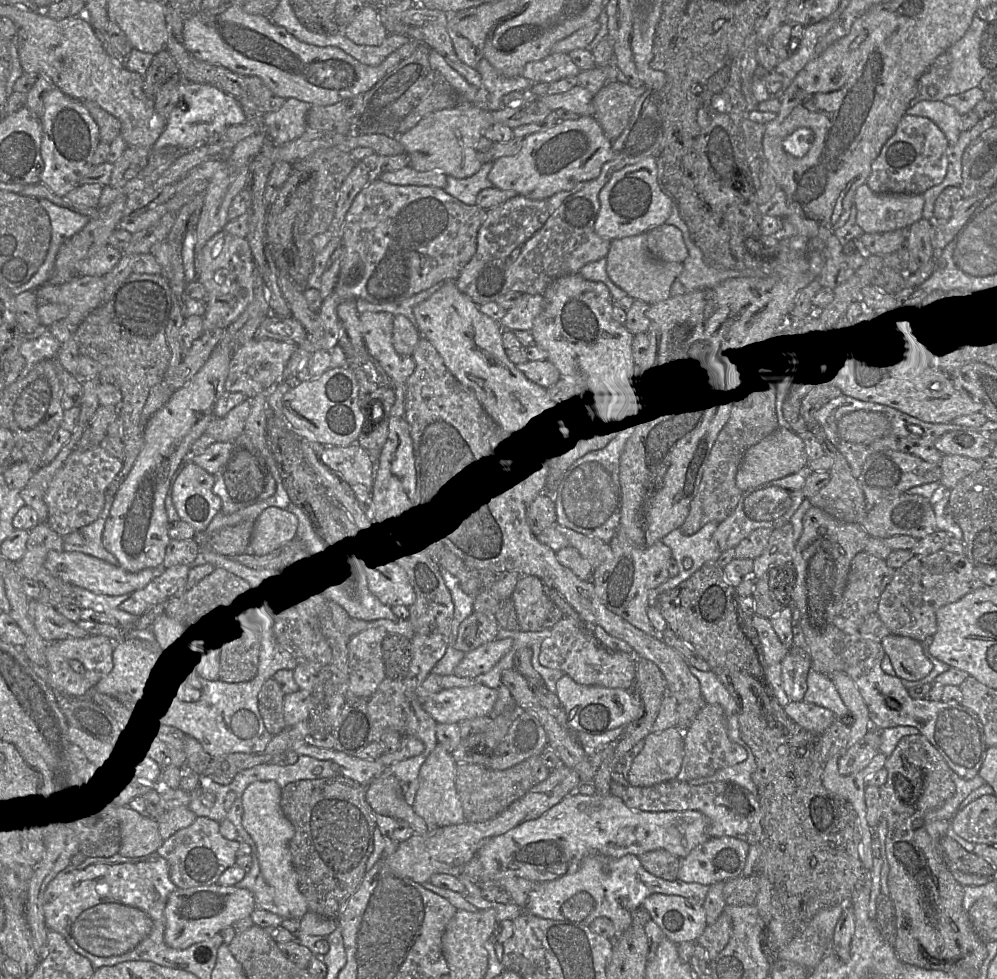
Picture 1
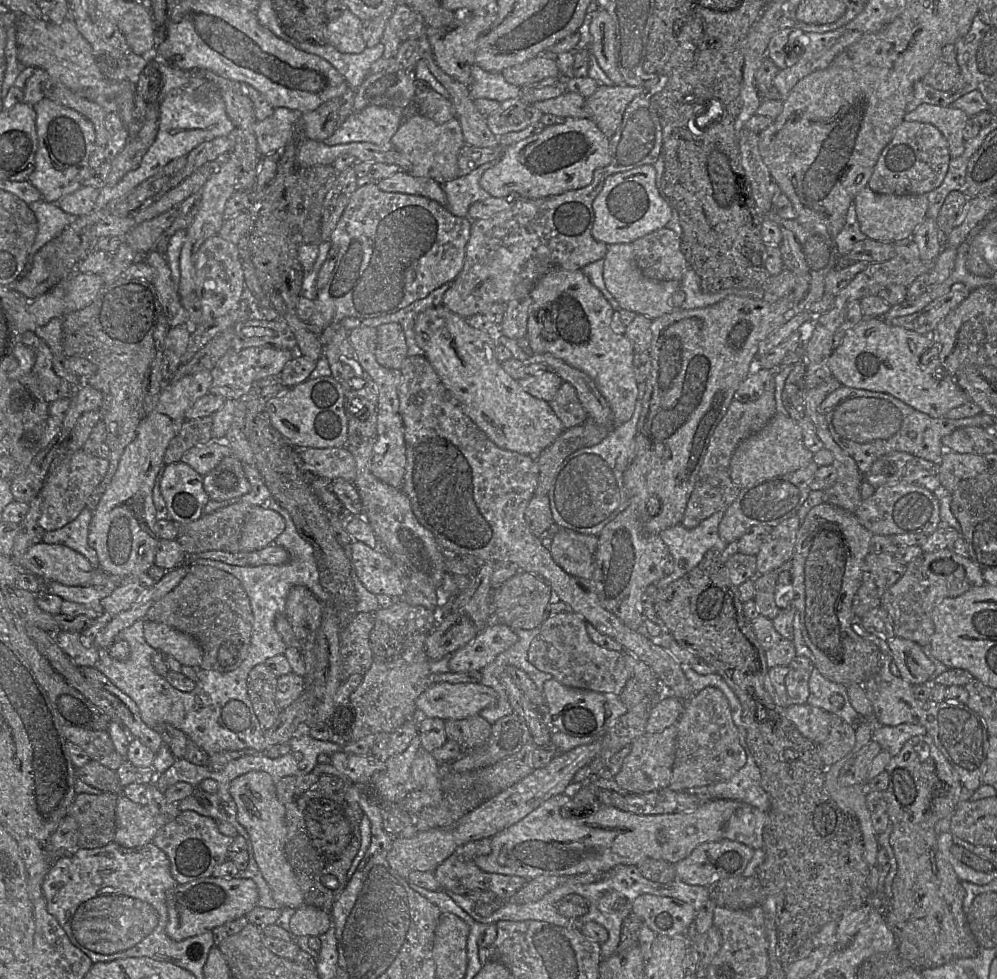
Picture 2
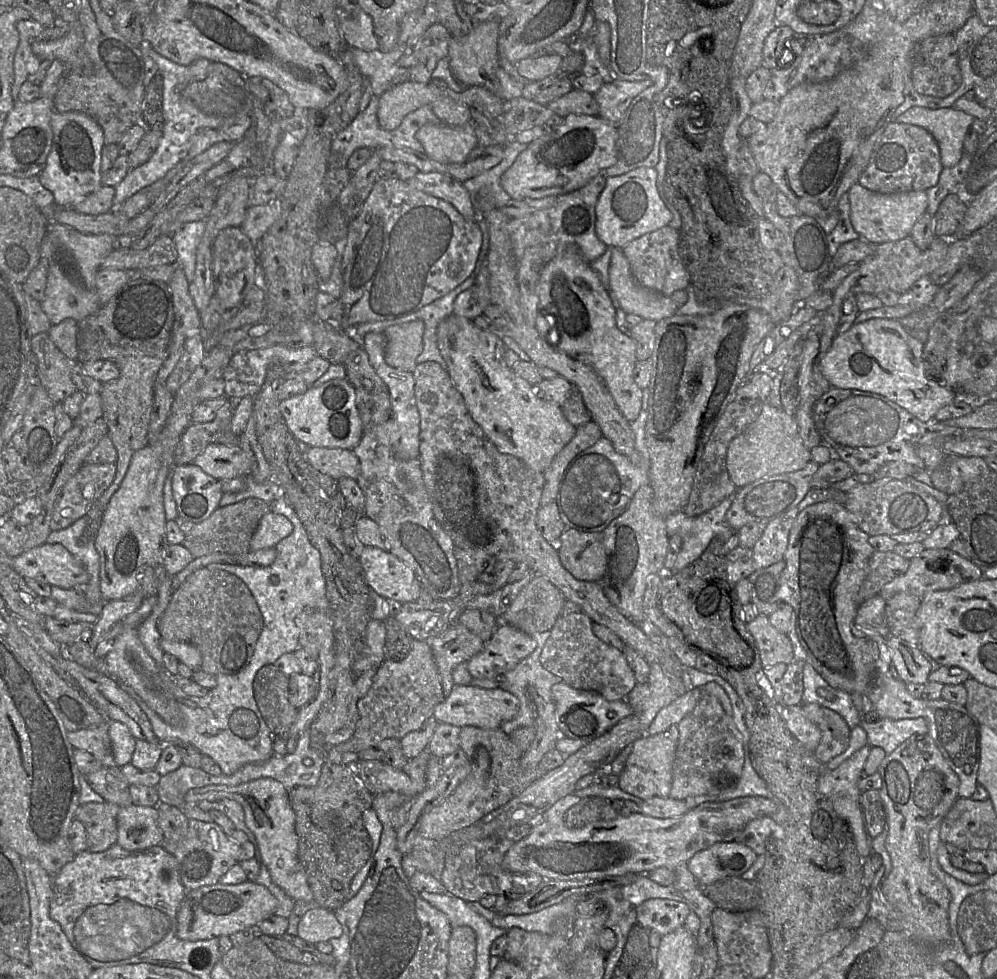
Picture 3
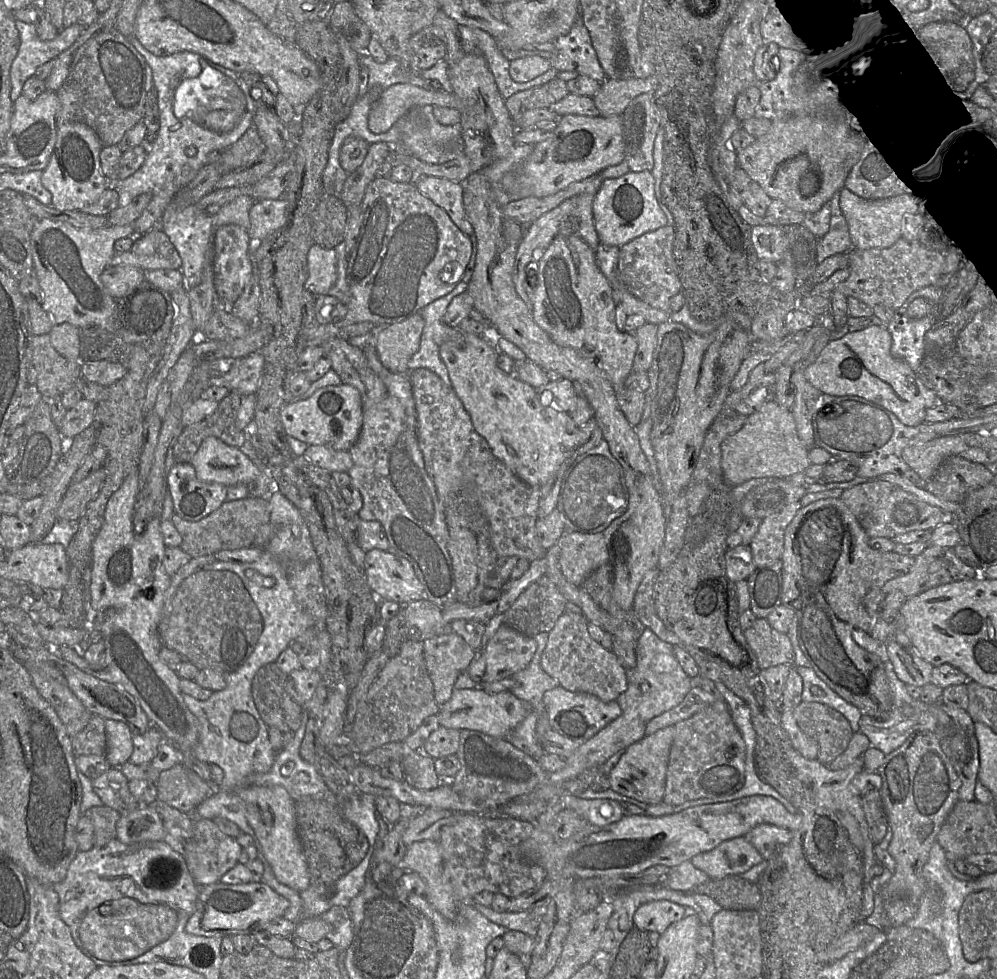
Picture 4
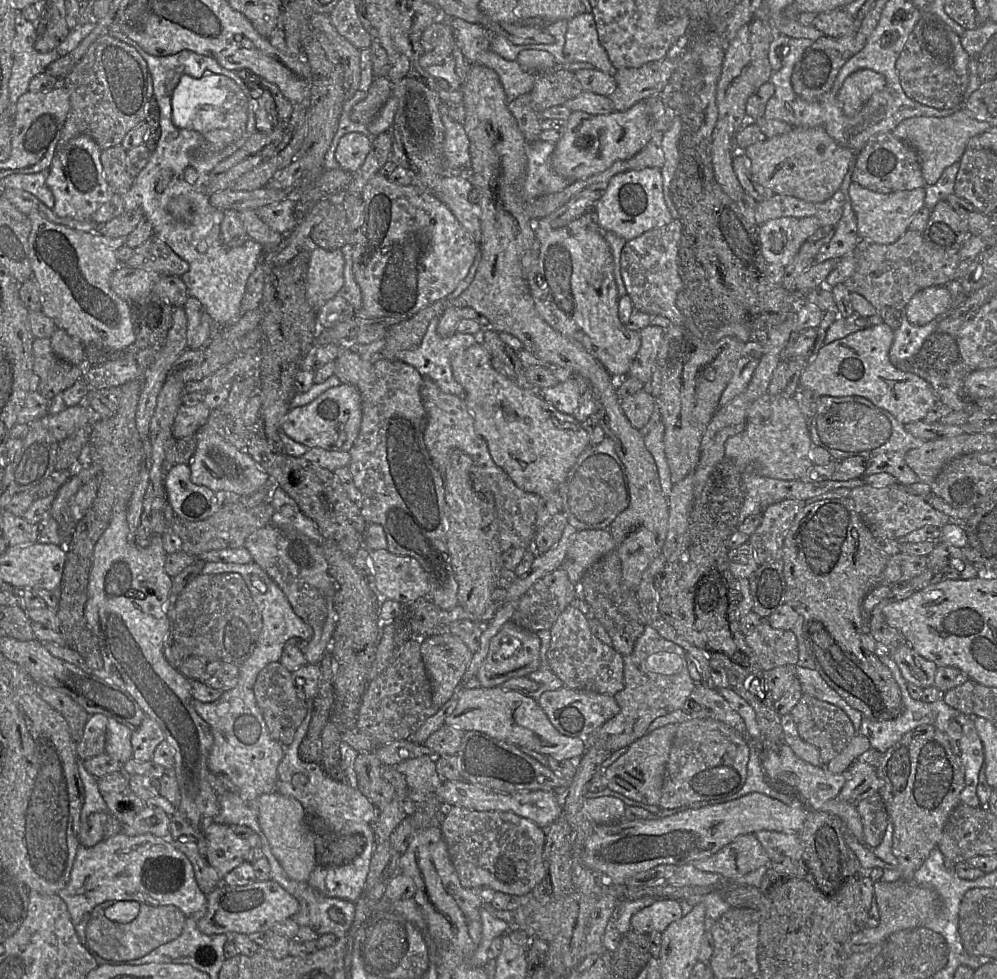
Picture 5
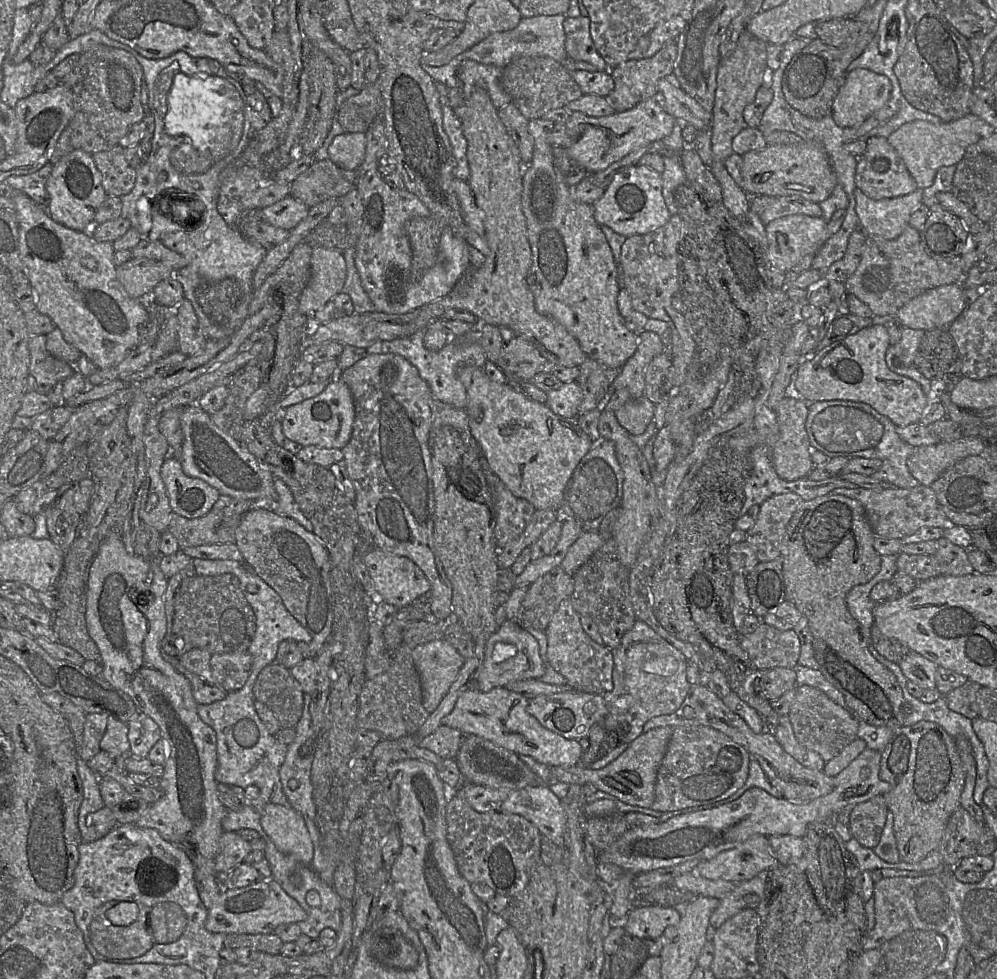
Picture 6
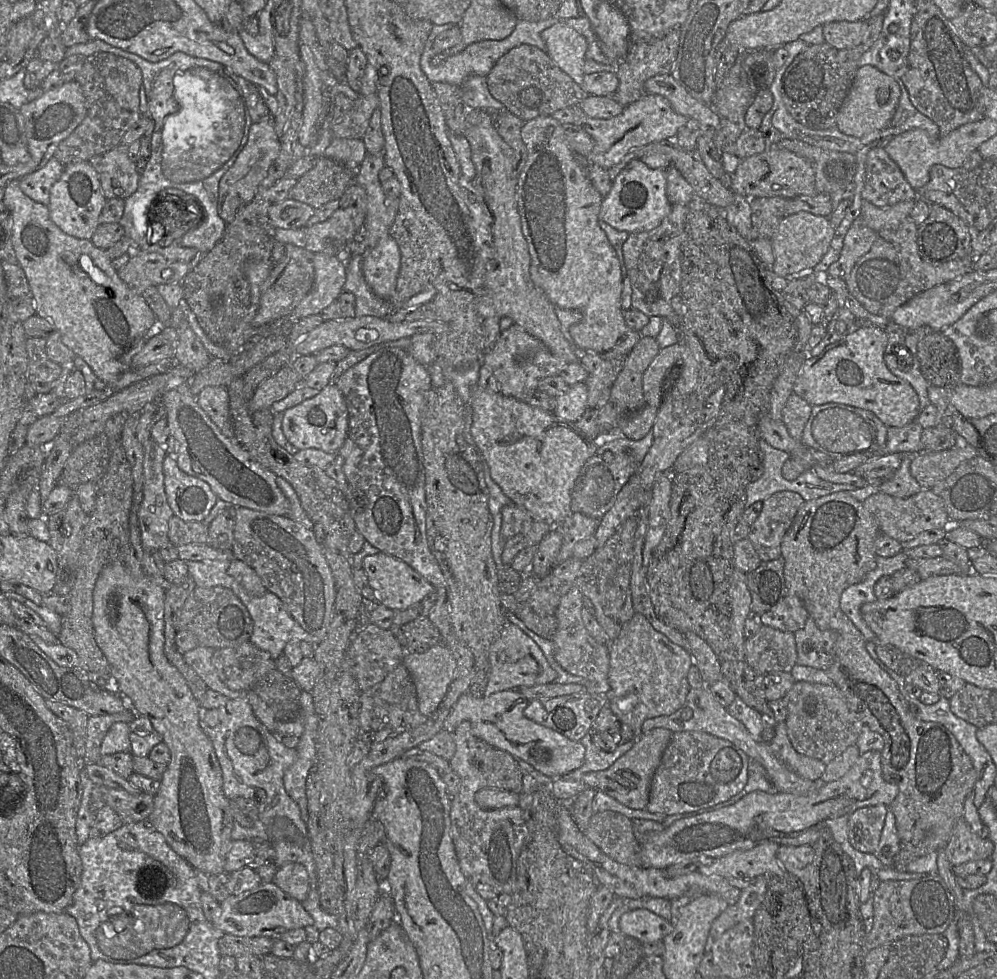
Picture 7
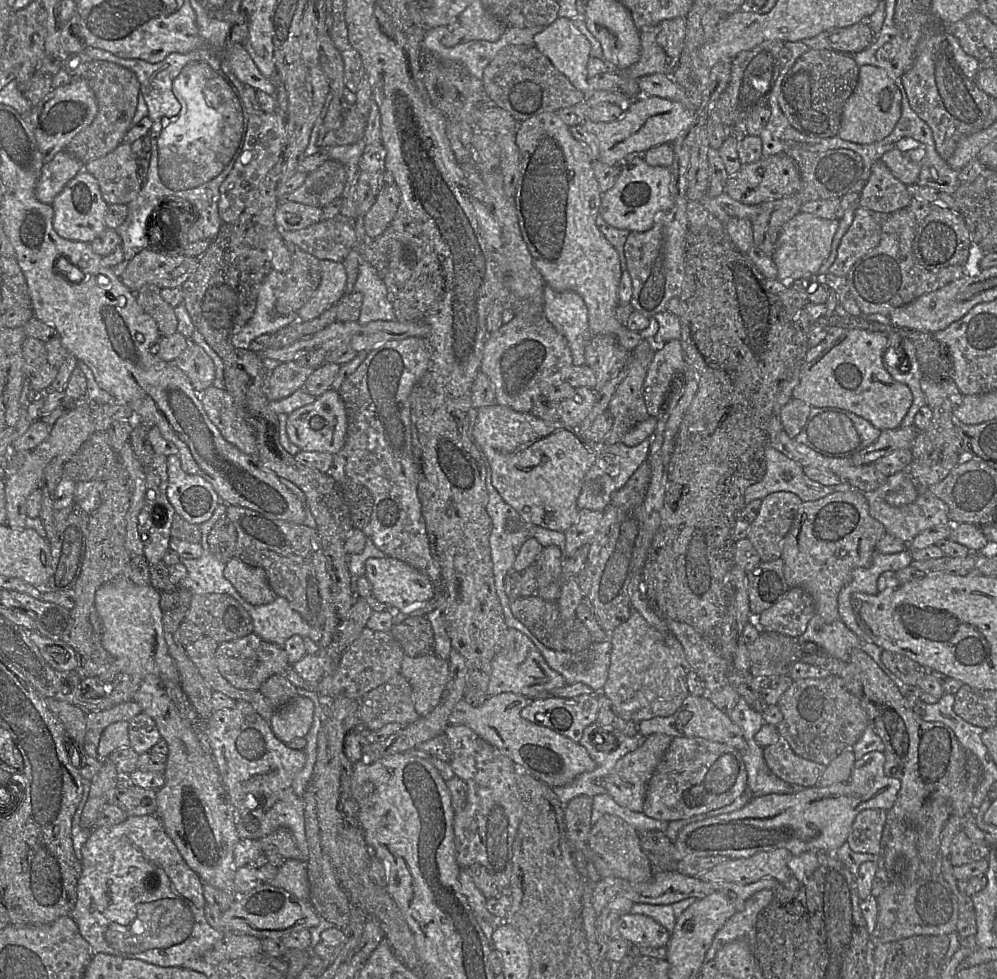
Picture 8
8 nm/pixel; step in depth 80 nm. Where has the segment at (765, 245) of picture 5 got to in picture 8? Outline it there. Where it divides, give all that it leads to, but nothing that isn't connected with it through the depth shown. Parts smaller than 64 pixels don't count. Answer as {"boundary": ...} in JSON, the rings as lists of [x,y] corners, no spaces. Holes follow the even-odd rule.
{"boundary":[[[800,212],[782,228],[772,258],[780,281],[794,281],[817,274],[831,251],[833,237],[839,227],[838,219],[824,219]]]}

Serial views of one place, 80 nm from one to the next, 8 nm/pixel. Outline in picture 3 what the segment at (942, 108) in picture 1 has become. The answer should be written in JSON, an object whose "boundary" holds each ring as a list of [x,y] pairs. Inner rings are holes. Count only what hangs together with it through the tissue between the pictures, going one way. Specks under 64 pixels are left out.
{"boundary":[[[912,107],[895,122],[915,125],[928,131],[938,143],[944,168],[955,166],[961,160],[963,141],[975,117],[954,108],[928,109]]]}

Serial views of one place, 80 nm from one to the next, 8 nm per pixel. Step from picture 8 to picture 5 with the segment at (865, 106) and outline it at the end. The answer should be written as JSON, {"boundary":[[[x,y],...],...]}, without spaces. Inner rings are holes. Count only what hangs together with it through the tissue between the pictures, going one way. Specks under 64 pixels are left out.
{"boundary":[[[861,69],[851,74],[838,93],[838,100],[847,117],[857,115],[871,97],[884,89],[885,77],[871,69]]]}

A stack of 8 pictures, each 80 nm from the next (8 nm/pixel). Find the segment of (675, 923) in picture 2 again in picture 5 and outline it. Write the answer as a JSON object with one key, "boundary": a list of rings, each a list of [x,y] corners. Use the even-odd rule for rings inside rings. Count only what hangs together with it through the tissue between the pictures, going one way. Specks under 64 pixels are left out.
{"boundary":[[[657,899],[653,904],[636,912],[631,920],[631,930],[650,934],[664,932],[667,927],[683,917],[680,901],[675,899]]]}

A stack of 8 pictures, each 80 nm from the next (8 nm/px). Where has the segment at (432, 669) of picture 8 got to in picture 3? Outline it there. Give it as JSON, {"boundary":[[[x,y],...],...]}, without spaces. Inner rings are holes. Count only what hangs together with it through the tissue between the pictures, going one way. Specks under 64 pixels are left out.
{"boundary":[[[454,623],[449,629],[429,641],[441,677],[446,698],[453,686],[453,669],[479,653],[485,642],[465,626]]]}

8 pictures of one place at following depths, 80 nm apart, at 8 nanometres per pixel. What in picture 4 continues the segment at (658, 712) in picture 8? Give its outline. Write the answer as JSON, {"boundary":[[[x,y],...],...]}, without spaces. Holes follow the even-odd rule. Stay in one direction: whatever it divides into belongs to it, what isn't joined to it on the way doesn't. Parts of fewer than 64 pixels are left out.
{"boundary":[[[649,628],[644,629],[636,647],[636,665],[626,669],[627,689],[616,701],[622,709],[621,715],[601,729],[567,759],[565,766],[549,773],[547,781],[539,785],[525,798],[550,802],[561,795],[561,785],[578,777],[585,770],[602,766],[618,750],[623,750],[645,737],[646,726],[654,717],[674,708],[682,702],[691,689],[691,678],[682,670],[674,655],[674,646],[662,641]]]}

